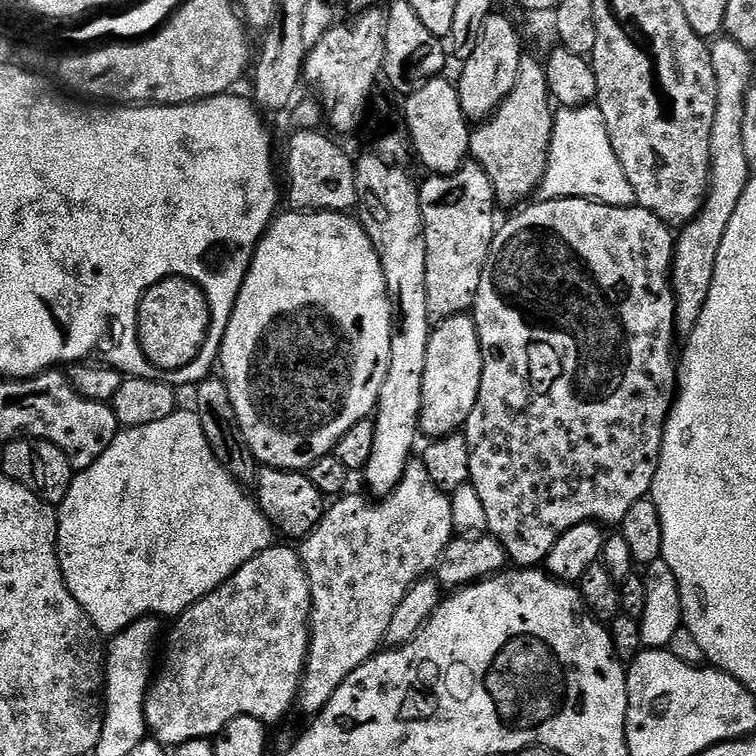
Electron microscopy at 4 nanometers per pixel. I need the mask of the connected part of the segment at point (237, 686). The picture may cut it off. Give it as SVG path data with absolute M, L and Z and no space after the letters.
M273 546L250 558L226 583L175 617L176 625L164 648L164 661L158 664L160 673L155 673L144 700L151 739L165 746L179 746L188 740L215 738L239 716L258 718L265 726L278 723L294 708L298 698L304 664L308 661L311 609L312 595L299 551L295 547Z

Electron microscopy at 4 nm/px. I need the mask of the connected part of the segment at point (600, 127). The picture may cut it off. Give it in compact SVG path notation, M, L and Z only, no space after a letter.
M566 108L555 113L548 169L538 192L546 200L582 196L585 200L599 200L602 204L619 208L633 207L636 195L614 154L599 108Z

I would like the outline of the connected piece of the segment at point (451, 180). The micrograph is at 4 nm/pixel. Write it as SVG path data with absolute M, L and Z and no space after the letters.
M475 162L465 163L463 168L449 176L429 175L428 181L419 185L420 209L424 215L424 241L426 242L426 306L432 322L447 320L449 316L467 313L476 301L478 282L482 278L488 248L495 236L496 197L493 186L484 177L484 171Z

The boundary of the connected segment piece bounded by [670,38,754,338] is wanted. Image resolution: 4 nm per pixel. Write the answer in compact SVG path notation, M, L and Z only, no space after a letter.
M716 38L711 41L712 65L714 78L718 82L718 102L714 114L714 130L710 130L710 170L708 174L708 192L704 196L704 204L700 213L679 229L672 250L672 270L670 279L672 293L676 296L676 323L674 325L681 337L687 338L694 330L702 310L706 306L706 298L710 294L710 286L714 282L714 266L718 262L718 250L722 246L722 238L726 234L726 226L730 226L730 218L734 218L734 210L738 210L738 202L746 190L750 173L746 162L746 146L742 146L742 118L744 117L745 96L752 80L753 53L747 52L738 42L727 38Z

